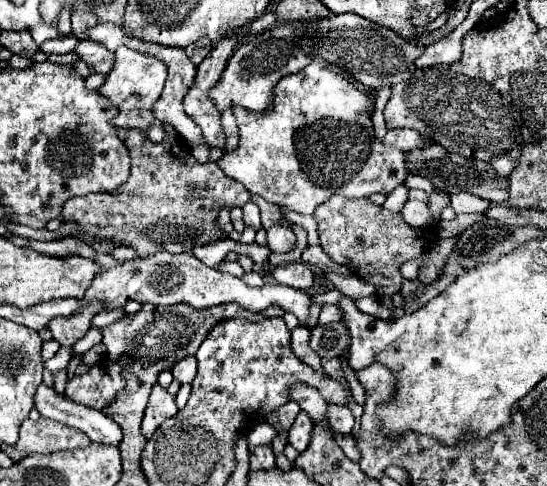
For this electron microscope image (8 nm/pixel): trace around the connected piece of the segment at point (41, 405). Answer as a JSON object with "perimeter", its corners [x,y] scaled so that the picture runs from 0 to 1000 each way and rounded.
{"perimeter":[[[79,788],[64,805],[64,842],[90,862],[112,866],[126,879],[137,879],[152,887],[166,907],[177,912],[203,912],[218,916],[221,912],[221,879],[196,854],[188,854],[177,842],[141,833],[126,825],[119,813],[104,813],[101,800],[82,796]]]}

